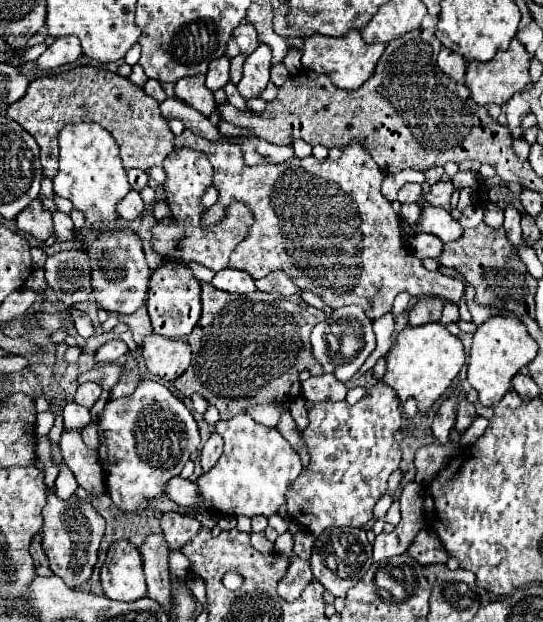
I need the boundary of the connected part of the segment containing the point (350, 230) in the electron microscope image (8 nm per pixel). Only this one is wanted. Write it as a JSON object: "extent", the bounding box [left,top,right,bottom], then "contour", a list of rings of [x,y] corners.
{"extent":[174,131,462,321],"contour":[[[184,131],[182,135],[176,137],[174,147],[176,147],[176,149],[188,147],[188,149],[194,149],[194,151],[202,151],[202,153],[210,159],[210,163],[212,163],[212,167],[214,167],[214,187],[218,189],[220,195],[218,195],[218,201],[216,201],[212,207],[206,209],[204,219],[202,219],[204,227],[210,227],[210,225],[216,225],[218,221],[222,221],[222,211],[232,203],[232,199],[236,199],[236,201],[246,201],[246,205],[254,211],[254,219],[256,219],[256,221],[254,221],[254,225],[252,225],[248,237],[246,237],[246,239],[234,249],[234,253],[230,255],[230,267],[232,267],[232,269],[246,271],[248,275],[252,275],[252,279],[260,279],[260,277],[264,277],[264,275],[268,275],[268,273],[272,273],[272,271],[284,271],[286,275],[292,277],[294,283],[298,283],[298,287],[300,287],[302,291],[312,291],[312,293],[318,295],[330,309],[340,309],[340,307],[344,307],[344,305],[360,305],[372,321],[374,321],[374,319],[380,319],[380,317],[386,315],[386,313],[390,313],[392,301],[394,301],[394,297],[396,297],[400,291],[408,291],[408,293],[414,295],[414,297],[422,297],[422,295],[430,295],[430,293],[432,293],[432,295],[436,295],[436,297],[440,297],[440,299],[446,299],[446,301],[452,301],[452,303],[458,303],[458,301],[460,301],[460,297],[462,297],[462,281],[460,281],[460,279],[446,277],[446,275],[442,275],[440,271],[426,271],[426,269],[422,267],[422,261],[416,259],[412,253],[408,253],[408,251],[404,249],[402,237],[400,237],[400,217],[396,215],[396,211],[392,209],[392,205],[390,205],[390,203],[382,197],[382,193],[380,193],[380,185],[382,185],[384,175],[380,173],[380,167],[374,163],[374,159],[366,153],[366,149],[364,149],[362,143],[352,143],[352,145],[348,145],[348,147],[342,151],[340,161],[326,159],[326,161],[320,163],[320,161],[316,161],[316,159],[310,155],[310,157],[304,157],[304,159],[294,157],[294,159],[290,159],[288,163],[280,163],[280,165],[260,163],[260,165],[256,165],[256,167],[250,167],[250,165],[244,163],[242,151],[240,151],[240,147],[238,147],[234,141],[232,141],[232,143],[230,143],[230,141],[226,141],[226,143],[224,143],[224,141],[206,141],[206,139],[200,139],[198,135],[194,135],[192,131]]]}

